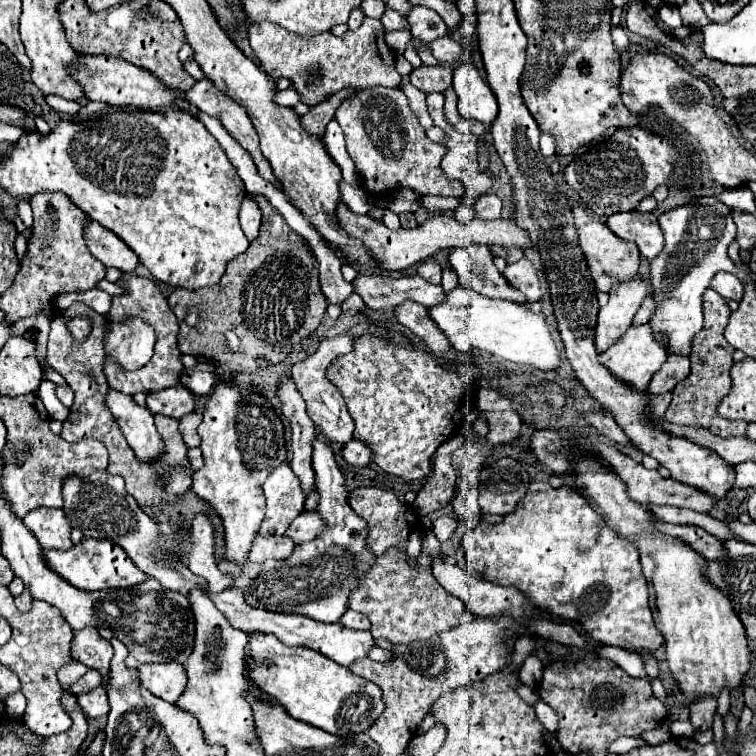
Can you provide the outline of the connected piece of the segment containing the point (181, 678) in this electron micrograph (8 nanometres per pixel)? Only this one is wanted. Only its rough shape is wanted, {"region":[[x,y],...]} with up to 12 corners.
{"region":[[148,663],[138,667],[142,685],[176,703],[186,689],[184,665]]}

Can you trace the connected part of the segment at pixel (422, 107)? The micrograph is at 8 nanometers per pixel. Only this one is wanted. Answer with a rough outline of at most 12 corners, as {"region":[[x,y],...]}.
{"region":[[402,83],[412,111],[424,129],[434,127],[426,109],[426,95]]}

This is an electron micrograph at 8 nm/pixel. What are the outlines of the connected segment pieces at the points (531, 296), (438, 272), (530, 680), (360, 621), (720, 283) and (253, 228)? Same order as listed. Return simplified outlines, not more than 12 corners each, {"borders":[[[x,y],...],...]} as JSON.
{"borders":[[[532,261],[510,263],[504,277],[530,303],[540,301],[542,287]],[[424,261],[418,275],[438,285],[442,267],[436,261]],[[528,657],[518,677],[524,685],[536,687],[544,665],[538,657]],[[348,609],[340,623],[350,629],[370,629],[370,619]],[[720,271],[710,287],[724,299],[742,299],[742,283]],[[250,197],[240,207],[248,241],[258,237],[260,209]]]}

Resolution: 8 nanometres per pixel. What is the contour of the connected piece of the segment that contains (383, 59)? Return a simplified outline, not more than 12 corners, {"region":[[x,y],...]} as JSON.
{"region":[[378,19],[344,37],[272,23],[248,37],[260,67],[302,103],[400,85]]}

